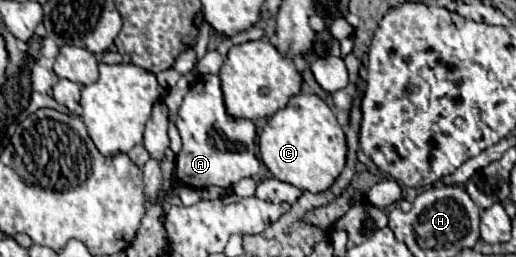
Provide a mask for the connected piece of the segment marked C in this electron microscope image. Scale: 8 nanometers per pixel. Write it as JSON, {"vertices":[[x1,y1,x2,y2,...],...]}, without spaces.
{"vertices":[[293,95,287,107,269,117,259,135,259,153,265,167,279,181,291,183,303,191,321,193,333,185,345,167,345,133,333,111,317,95]]}

